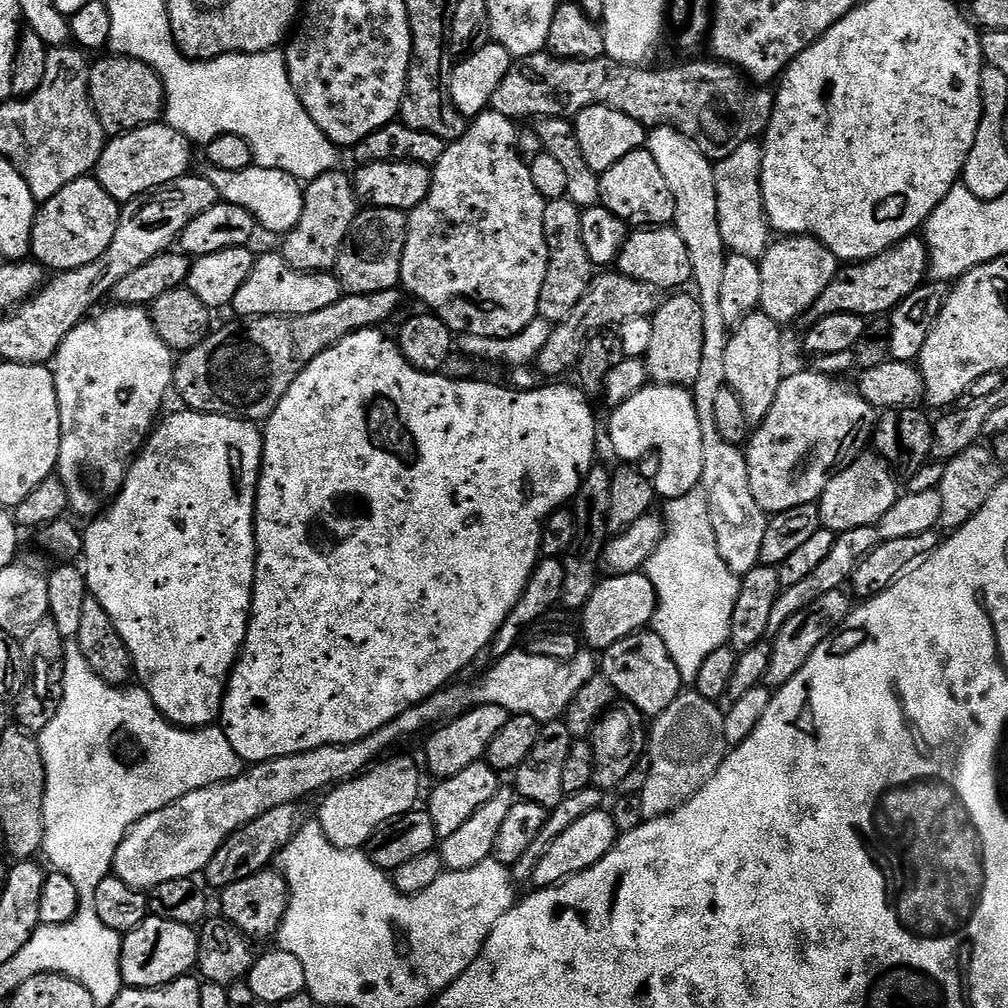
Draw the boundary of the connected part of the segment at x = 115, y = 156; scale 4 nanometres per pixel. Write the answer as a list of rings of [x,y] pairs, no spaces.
[[[167,122],[147,124],[133,132],[124,132],[107,141],[96,164],[96,181],[110,194],[110,198],[127,202],[135,196],[166,186],[178,178],[189,175],[194,145],[181,132],[174,130]]]

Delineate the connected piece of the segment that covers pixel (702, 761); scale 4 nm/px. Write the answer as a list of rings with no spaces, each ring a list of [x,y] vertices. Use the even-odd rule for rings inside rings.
[[[684,690],[677,700],[670,702],[661,716],[651,721],[646,736],[646,758],[650,762],[650,774],[646,778],[646,786],[638,793],[645,820],[656,820],[659,816],[669,816],[671,812],[676,812],[690,798],[694,798],[694,794],[698,794],[698,790],[702,790],[702,786],[714,778],[718,766],[722,766],[730,745],[726,742],[724,712],[720,707],[717,701],[702,698],[694,690]]]

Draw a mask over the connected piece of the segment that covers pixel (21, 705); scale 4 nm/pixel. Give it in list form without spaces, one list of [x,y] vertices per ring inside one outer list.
[[[49,618],[38,622],[22,642],[24,659],[28,662],[28,684],[14,704],[14,720],[26,732],[39,734],[56,716],[60,700],[64,697],[64,646],[66,637],[58,634],[58,626]]]

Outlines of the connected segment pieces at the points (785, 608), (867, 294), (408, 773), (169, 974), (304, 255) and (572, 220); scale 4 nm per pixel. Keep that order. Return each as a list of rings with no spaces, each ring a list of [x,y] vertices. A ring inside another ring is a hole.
[[[862,526],[858,530],[846,530],[839,533],[834,546],[830,546],[830,554],[826,554],[825,560],[814,569],[814,574],[802,578],[802,582],[798,582],[798,586],[790,586],[781,591],[778,602],[774,602],[774,610],[770,613],[770,623],[766,626],[768,636],[774,638],[778,634],[778,630],[782,630],[782,626],[786,626],[786,622],[790,622],[790,618],[794,618],[794,614],[806,610],[806,606],[810,606],[810,602],[818,602],[818,598],[822,598],[822,594],[841,591],[851,581],[854,570],[881,543],[879,531],[873,526]]]
[[[913,234],[874,258],[841,267],[834,282],[826,286],[822,298],[818,298],[818,302],[814,302],[814,306],[808,311],[807,323],[816,324],[830,314],[854,314],[865,318],[887,317],[928,279],[928,247],[924,239]]]
[[[408,756],[388,759],[381,759],[367,772],[361,772],[359,776],[347,780],[344,784],[335,785],[323,797],[325,800],[320,804],[318,823],[322,826],[326,838],[334,842],[334,846],[363,849],[368,839],[385,824],[405,816],[417,807],[416,799],[420,796],[421,765],[419,763],[416,765]]]
[[[149,916],[123,937],[120,946],[120,969],[130,988],[157,988],[189,975],[196,968],[200,938],[190,924],[170,922],[161,916]]]
[[[333,170],[318,178],[307,181],[304,188],[304,205],[302,218],[298,218],[298,226],[290,230],[284,237],[282,254],[294,270],[303,272],[332,272],[338,262],[338,254],[342,250],[342,242],[350,230],[358,211],[356,186],[351,175],[341,170]]]
[[[567,198],[550,200],[544,205],[542,226],[544,236],[548,239],[548,269],[546,282],[542,282],[540,316],[552,320],[551,322],[559,322],[567,318],[574,310],[574,306],[582,302],[594,279],[594,269],[586,254],[586,246],[582,246],[581,211]]]

